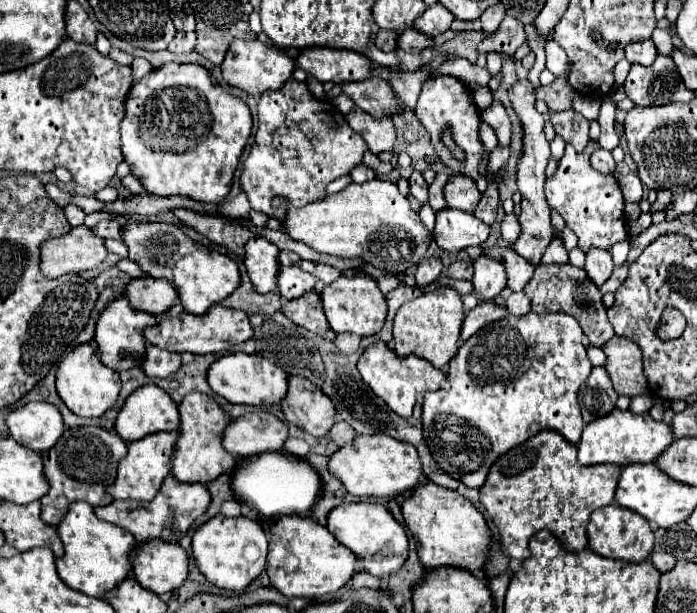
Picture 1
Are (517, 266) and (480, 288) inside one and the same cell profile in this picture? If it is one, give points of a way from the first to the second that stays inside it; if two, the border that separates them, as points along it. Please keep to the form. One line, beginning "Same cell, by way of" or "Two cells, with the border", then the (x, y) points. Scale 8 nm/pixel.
Two cells, with the border (485, 255), (491, 256), (492, 258), (497, 258), (504, 265), (508, 279), (508, 286)

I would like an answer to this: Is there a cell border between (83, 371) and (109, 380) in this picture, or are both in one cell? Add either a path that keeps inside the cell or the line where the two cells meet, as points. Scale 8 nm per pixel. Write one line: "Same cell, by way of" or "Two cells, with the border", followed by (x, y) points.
Same cell, by way of (100, 385)

